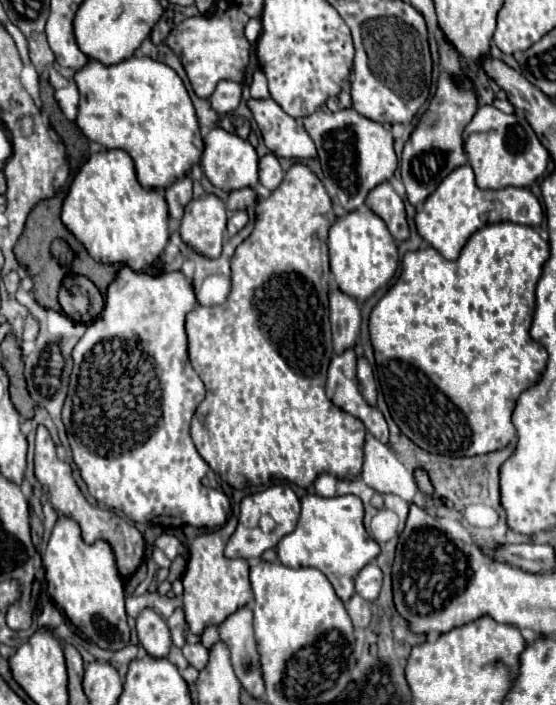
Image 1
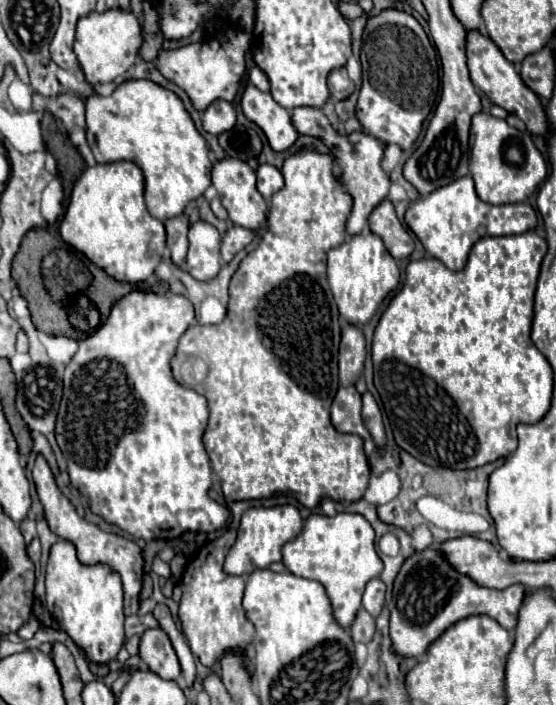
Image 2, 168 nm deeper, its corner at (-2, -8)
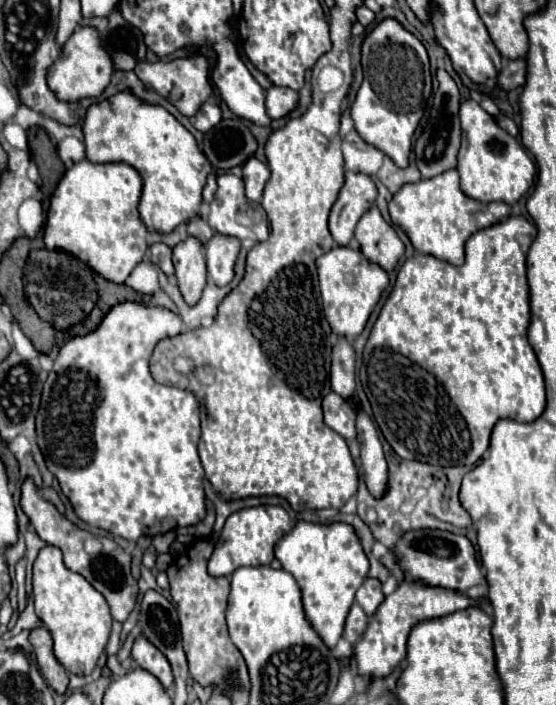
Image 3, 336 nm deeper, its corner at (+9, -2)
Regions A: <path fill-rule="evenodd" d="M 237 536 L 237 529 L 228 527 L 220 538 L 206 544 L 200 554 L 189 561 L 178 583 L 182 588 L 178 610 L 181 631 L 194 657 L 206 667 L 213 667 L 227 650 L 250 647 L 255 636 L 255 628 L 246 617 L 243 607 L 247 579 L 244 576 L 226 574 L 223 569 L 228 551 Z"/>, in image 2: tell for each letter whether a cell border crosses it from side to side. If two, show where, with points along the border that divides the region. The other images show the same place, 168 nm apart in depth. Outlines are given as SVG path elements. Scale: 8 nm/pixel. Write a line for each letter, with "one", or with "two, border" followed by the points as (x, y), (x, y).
A: one

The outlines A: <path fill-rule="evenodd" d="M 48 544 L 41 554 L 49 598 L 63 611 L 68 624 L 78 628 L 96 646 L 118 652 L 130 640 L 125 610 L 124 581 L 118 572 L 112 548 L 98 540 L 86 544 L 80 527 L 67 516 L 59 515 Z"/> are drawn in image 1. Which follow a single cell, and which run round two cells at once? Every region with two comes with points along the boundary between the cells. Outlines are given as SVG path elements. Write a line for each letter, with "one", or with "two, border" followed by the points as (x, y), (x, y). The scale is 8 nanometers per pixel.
A: one

